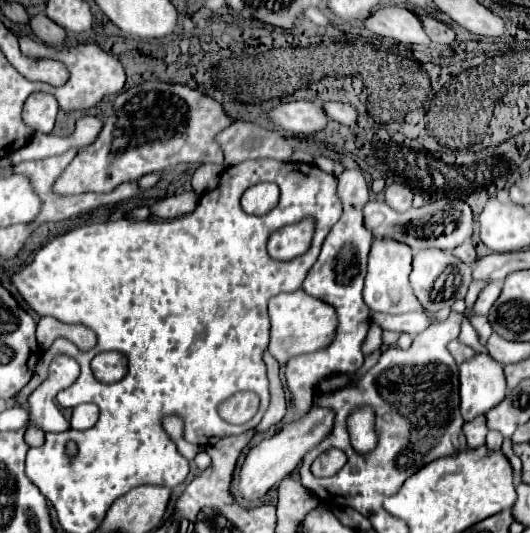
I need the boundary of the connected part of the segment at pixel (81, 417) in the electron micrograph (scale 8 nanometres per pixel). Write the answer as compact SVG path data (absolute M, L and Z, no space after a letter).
M81 404L73 408L73 418L71 418L71 428L85 430L91 428L99 418L99 408L95 404Z

